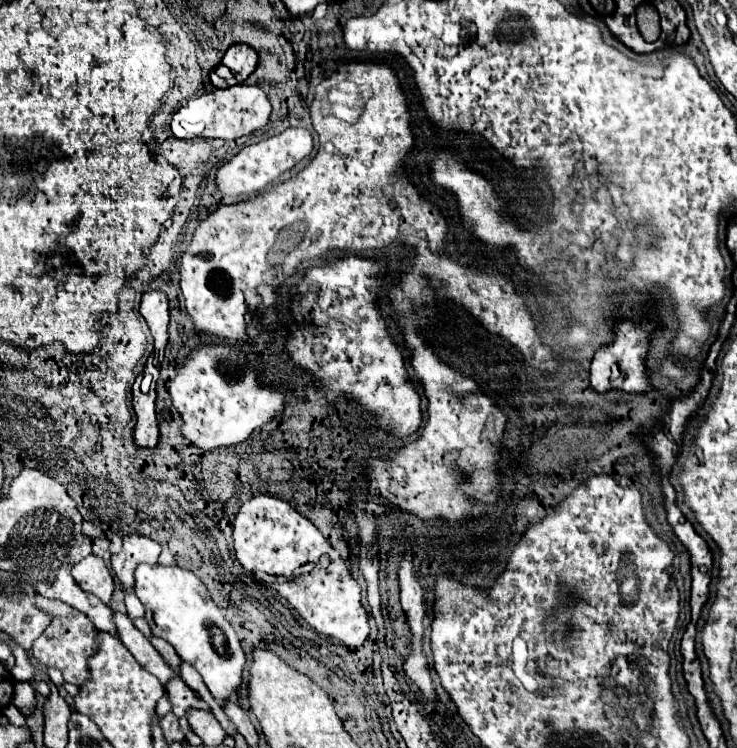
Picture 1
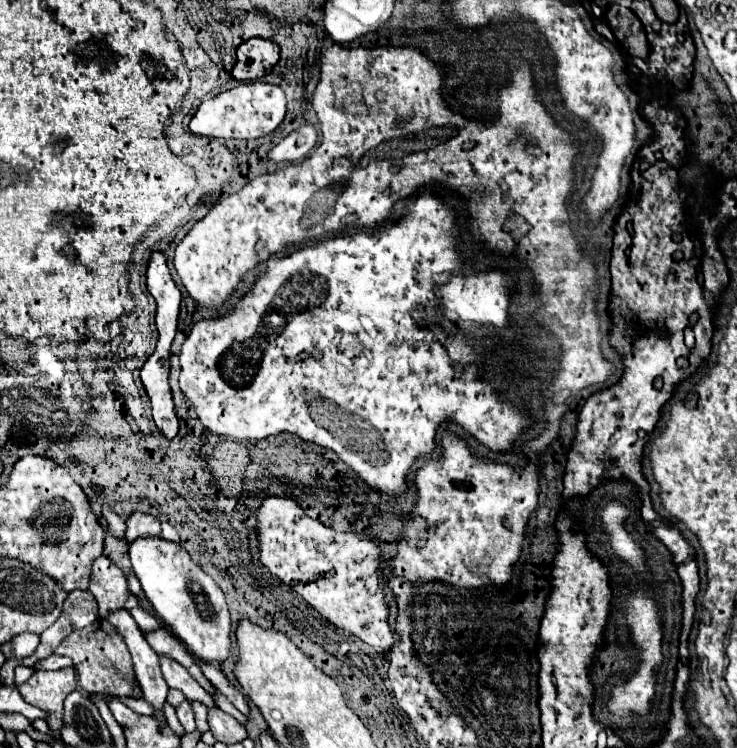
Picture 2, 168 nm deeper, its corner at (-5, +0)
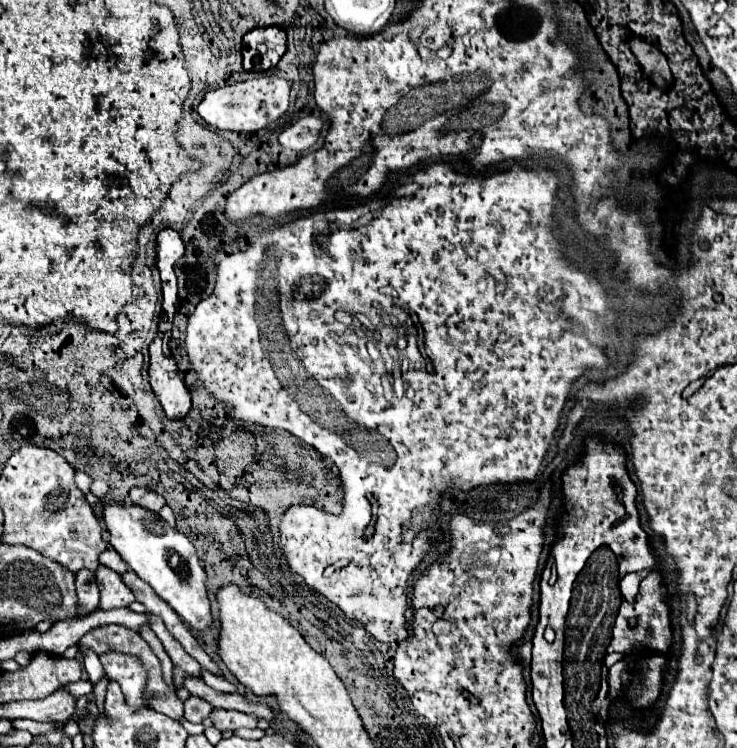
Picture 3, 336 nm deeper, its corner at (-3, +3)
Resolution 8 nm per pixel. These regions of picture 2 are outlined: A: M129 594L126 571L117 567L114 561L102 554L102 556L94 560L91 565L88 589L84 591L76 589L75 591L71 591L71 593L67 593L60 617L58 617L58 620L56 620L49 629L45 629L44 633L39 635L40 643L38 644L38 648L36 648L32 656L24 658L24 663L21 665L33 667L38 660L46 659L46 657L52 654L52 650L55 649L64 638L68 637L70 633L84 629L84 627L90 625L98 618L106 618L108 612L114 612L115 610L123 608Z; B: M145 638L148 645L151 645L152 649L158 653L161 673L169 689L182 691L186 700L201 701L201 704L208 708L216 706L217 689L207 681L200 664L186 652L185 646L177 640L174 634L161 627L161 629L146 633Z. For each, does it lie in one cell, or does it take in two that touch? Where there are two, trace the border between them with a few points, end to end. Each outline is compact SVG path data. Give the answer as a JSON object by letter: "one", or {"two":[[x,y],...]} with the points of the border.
{"A":{"two":[[87,589],[95,600],[99,617]]},"B":{"two":[[158,653],[163,653],[177,660],[215,701]]}}

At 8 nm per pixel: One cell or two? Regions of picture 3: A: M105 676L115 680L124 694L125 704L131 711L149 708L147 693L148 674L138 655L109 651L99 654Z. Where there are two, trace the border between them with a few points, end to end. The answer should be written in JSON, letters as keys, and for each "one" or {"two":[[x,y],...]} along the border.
{"A":"one"}

